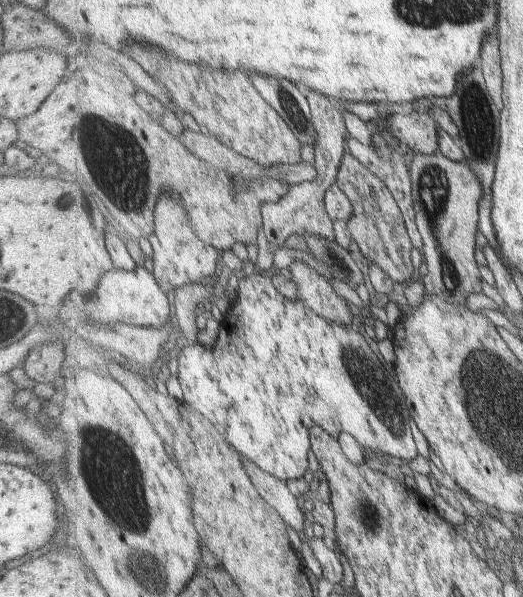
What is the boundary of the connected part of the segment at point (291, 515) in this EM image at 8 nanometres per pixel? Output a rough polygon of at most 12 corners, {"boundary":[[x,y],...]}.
{"boundary":[[243,457],[251,481],[264,500],[296,532],[304,515],[286,482]]}

